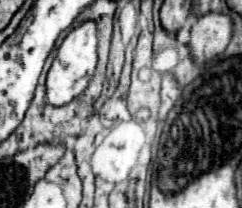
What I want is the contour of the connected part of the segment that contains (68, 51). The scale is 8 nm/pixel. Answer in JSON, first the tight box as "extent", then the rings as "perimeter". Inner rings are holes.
{"extent":[46,20,98,106],"perimeter":[[[86,20],[80,26],[76,26],[60,44],[56,58],[48,70],[48,78],[46,78],[46,98],[50,104],[54,106],[62,106],[68,104],[72,98],[76,98],[78,94],[82,94],[96,70],[96,62],[98,62],[98,30],[96,30],[96,22],[94,20]]]}

